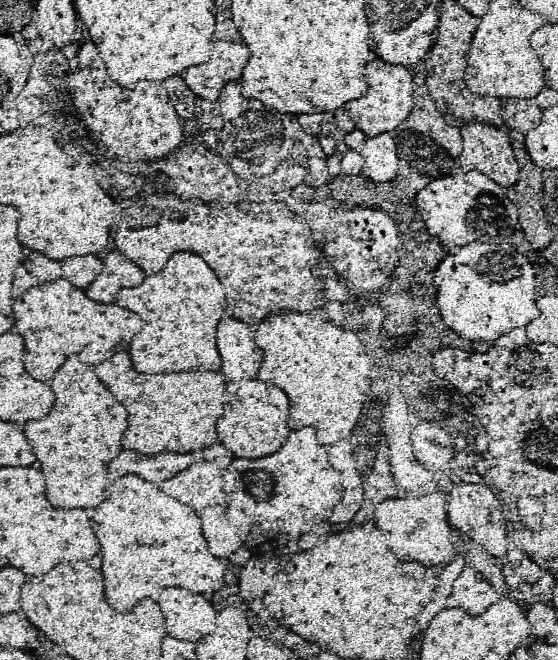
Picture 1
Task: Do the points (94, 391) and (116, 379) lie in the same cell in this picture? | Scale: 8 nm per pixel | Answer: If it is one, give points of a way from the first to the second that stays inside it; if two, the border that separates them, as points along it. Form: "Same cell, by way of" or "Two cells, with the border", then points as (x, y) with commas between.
Two cells, with the border (94, 367), (100, 382), (110, 390), (114, 398), (117, 398), (124, 404), (124, 408), (128, 411), (129, 424), (122, 440), (123, 449)

